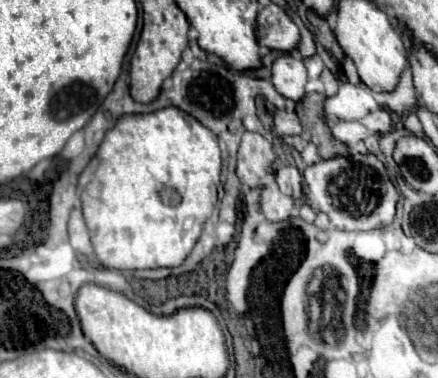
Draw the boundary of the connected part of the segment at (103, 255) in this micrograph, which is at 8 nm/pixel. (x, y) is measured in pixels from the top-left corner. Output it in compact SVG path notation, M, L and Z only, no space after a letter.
M174 106L156 110L156 112L150 112L150 114L126 114L126 116L120 116L118 122L114 124L114 128L106 132L104 142L100 144L100 148L96 152L96 162L98 162L98 166L94 170L94 178L100 184L100 194L96 198L90 198L88 202L84 200L82 210L84 210L84 220L86 220L86 226L88 226L90 238L92 238L92 246L96 250L98 260L106 268L112 268L112 270L162 268L162 266L172 268L172 266L180 266L184 262L184 258L190 254L190 250L194 248L196 240L200 238L204 222L210 218L210 214L214 210L214 204L218 200L218 188L216 188L216 180L214 180L214 174L220 172L220 166L222 166L218 136L210 128L206 128L204 124L200 124L196 118L186 116L186 112L182 112L180 108L174 108Z

